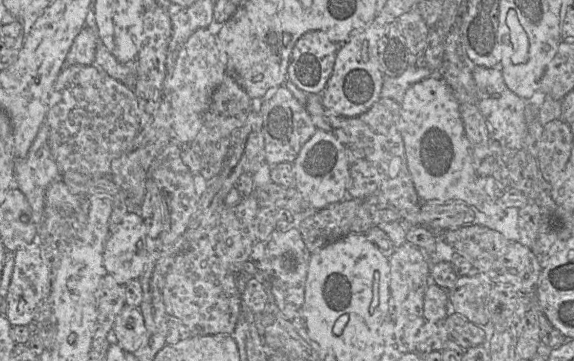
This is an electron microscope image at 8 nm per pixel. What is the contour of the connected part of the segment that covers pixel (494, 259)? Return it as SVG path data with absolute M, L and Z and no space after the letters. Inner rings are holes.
M475 223L444 230L441 236L447 244L472 264L476 273L482 273L493 283L510 283L520 294L535 296L543 268L542 261L529 247Z

